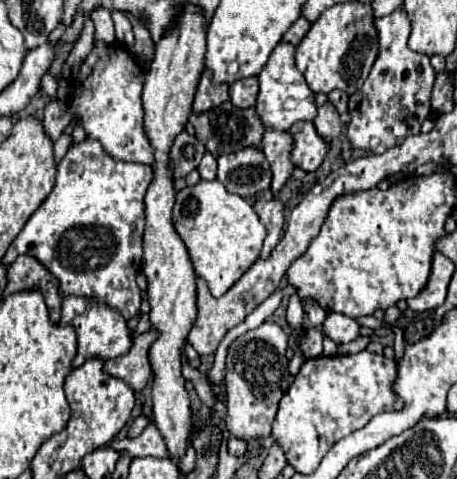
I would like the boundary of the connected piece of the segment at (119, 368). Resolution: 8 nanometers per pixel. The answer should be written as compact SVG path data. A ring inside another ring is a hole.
M155 328L135 336L135 342L127 354L105 362L105 372L115 378L125 380L135 392L139 392L153 378L153 368L149 362L149 348L157 338L159 338L159 332Z

